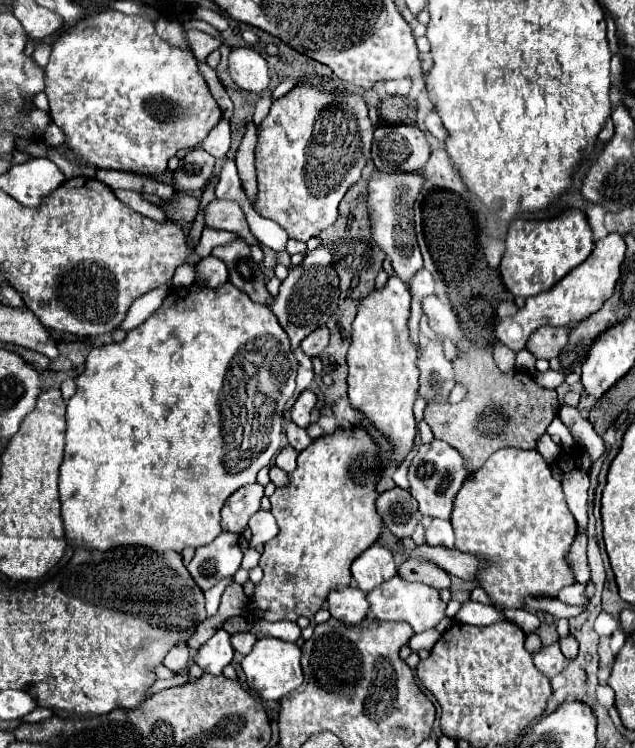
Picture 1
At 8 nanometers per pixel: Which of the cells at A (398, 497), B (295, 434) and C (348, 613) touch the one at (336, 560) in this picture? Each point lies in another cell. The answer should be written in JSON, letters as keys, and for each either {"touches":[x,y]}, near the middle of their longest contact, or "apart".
{"A":{"touches":[377,510]},"B":{"touches":[306,447]},"C":{"touches":[334,590]}}

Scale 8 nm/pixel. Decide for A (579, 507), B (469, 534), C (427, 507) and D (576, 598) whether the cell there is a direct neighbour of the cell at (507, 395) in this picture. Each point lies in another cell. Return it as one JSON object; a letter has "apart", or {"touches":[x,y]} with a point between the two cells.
{"A":"apart","B":{"touches":[502,448]},"C":{"touches":[456,450]},"D":"apart"}

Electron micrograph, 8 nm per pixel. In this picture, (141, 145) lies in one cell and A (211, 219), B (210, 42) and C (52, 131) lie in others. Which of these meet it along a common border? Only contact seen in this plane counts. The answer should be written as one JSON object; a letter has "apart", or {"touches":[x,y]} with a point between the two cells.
{"A":"apart","B":{"touches":[192,54]},"C":{"touches":[60,130]}}

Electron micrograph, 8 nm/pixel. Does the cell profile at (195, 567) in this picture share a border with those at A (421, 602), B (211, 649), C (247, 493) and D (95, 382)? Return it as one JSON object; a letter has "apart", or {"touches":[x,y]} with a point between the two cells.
{"A":"apart","B":"apart","C":{"touches":[231,532]},"D":{"touches":[209,542]}}

